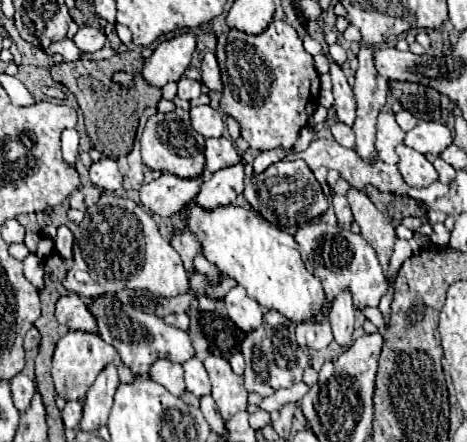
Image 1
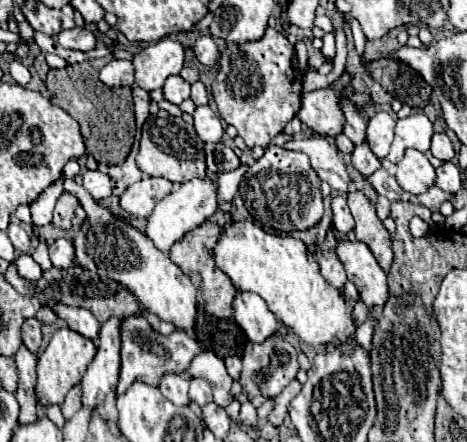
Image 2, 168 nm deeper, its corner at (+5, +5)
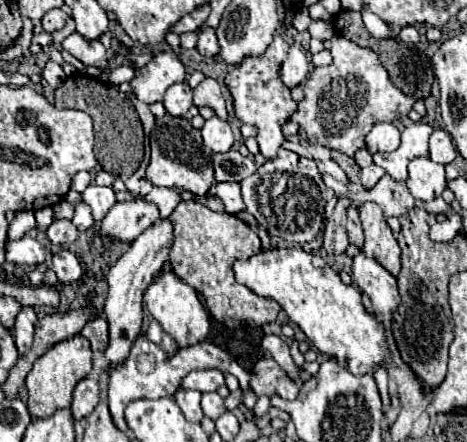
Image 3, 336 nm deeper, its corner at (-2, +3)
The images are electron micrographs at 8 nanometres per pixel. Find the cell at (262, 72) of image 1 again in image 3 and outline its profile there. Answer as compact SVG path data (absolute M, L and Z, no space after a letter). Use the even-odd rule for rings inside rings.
M275 35L273 43L269 45L269 49L263 55L245 57L243 63L237 65L225 77L225 85L229 87L229 91L233 95L235 117L241 123L257 127L257 143L259 143L261 155L265 159L277 157L277 149L283 143L281 127L297 111L297 103L291 99L291 89L281 81L281 65L287 59L287 51L289 51L289 45L281 39L281 35Z

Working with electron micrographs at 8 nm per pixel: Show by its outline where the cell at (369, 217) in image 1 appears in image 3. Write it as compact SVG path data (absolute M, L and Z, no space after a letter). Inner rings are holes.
M363 203L359 207L361 223L365 229L363 253L379 261L391 275L399 275L401 271L401 249L389 229L379 205Z

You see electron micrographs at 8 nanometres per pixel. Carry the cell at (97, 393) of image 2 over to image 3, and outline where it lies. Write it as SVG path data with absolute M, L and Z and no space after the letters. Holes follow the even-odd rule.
M159 217L151 227L147 227L131 245L131 249L109 269L109 297L105 301L105 317L109 323L109 347L105 349L105 357L109 361L109 369L119 367L129 351L133 341L141 331L143 317L143 291L151 283L151 279L161 271L161 267L169 261L169 249L173 243L173 221L169 217Z

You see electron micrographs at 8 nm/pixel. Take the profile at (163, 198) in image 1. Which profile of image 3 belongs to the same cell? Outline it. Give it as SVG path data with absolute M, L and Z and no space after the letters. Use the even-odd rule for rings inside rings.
M131 197L129 201L117 203L101 221L101 231L107 237L117 237L123 241L135 241L143 229L157 221L159 209L145 197Z

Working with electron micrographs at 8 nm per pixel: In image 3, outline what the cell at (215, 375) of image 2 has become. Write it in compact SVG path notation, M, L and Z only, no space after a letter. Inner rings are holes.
M201 369L201 371L191 371L183 379L183 389L195 389L195 391L217 391L219 387L225 385L225 375L219 369Z

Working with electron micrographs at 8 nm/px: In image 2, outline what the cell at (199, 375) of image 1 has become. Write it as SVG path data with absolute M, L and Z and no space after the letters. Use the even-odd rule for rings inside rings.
M190 379L190 399L200 407L212 401L212 389L204 379Z

